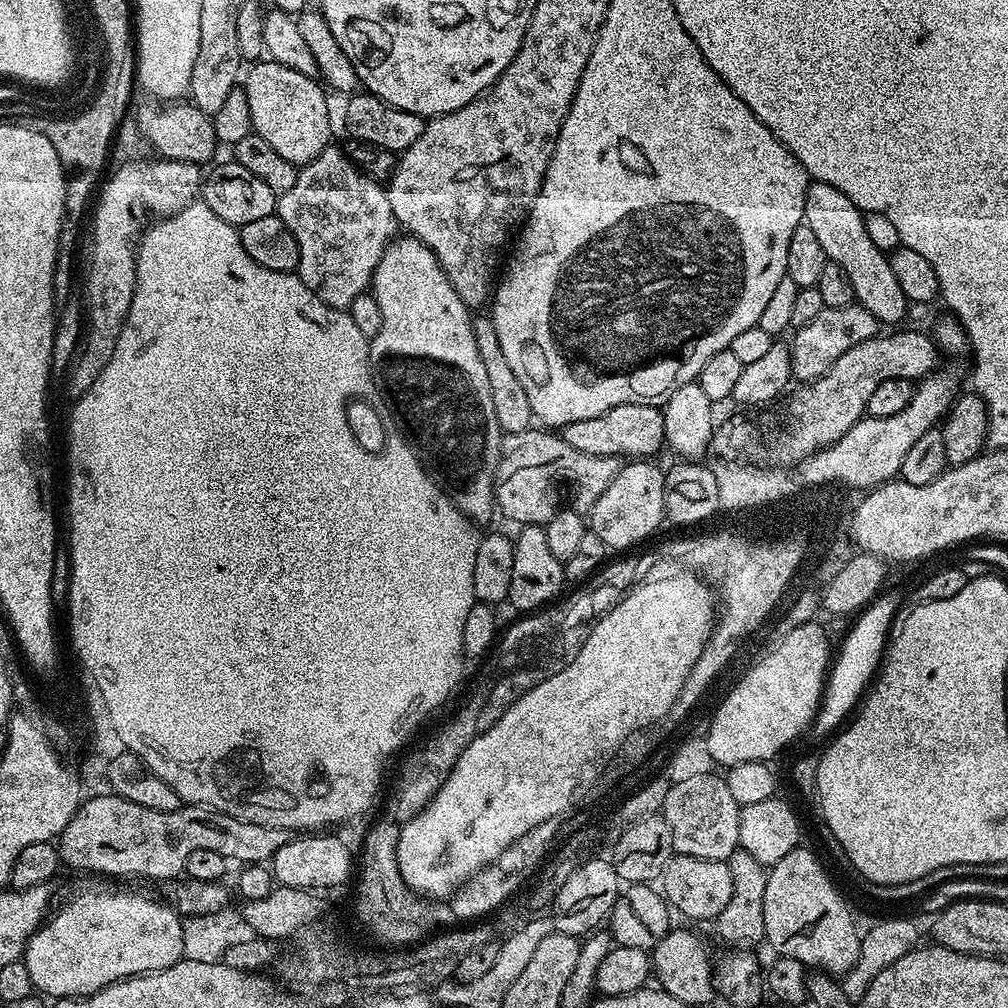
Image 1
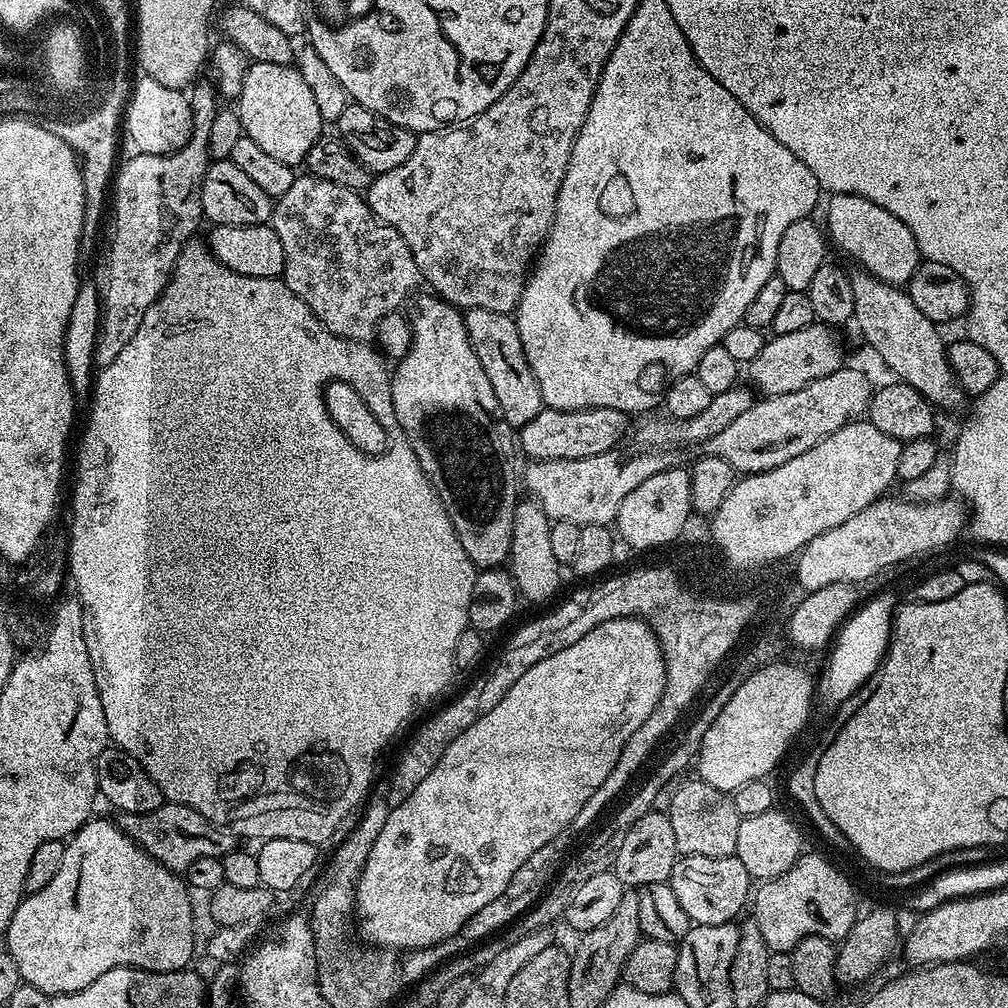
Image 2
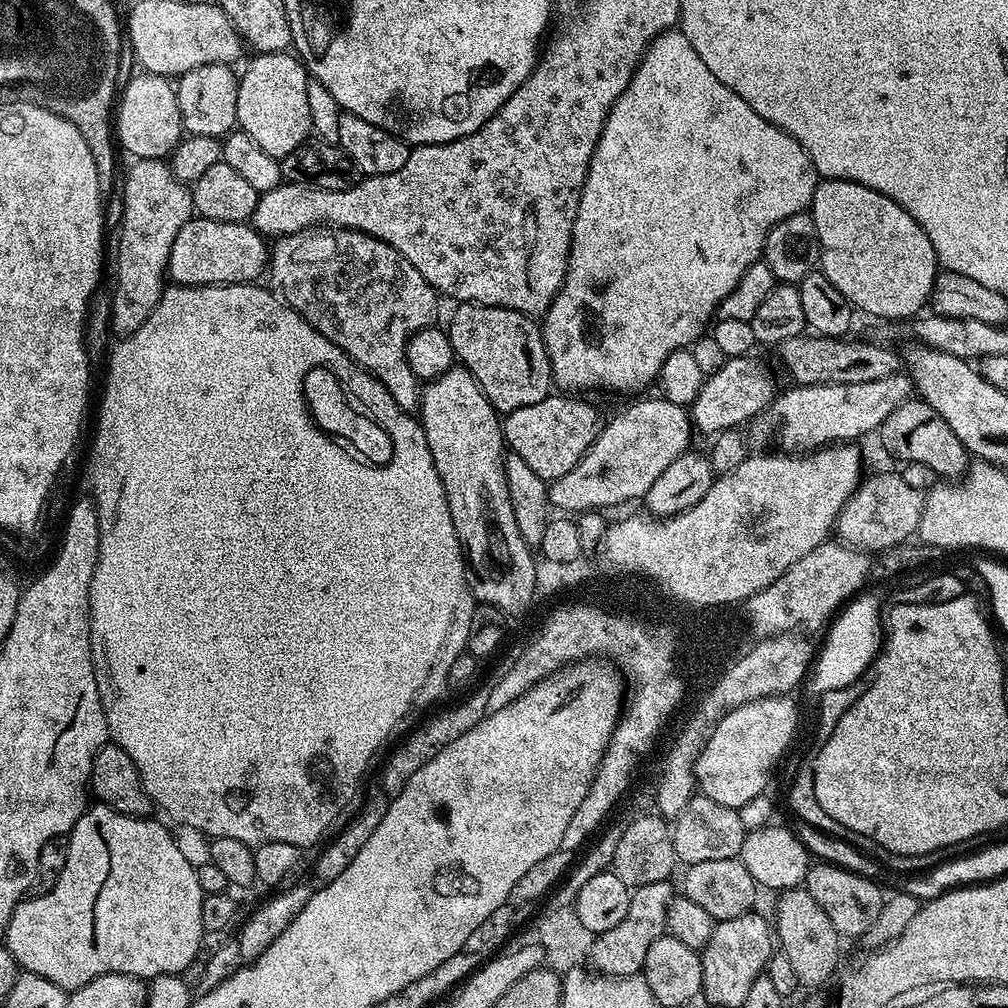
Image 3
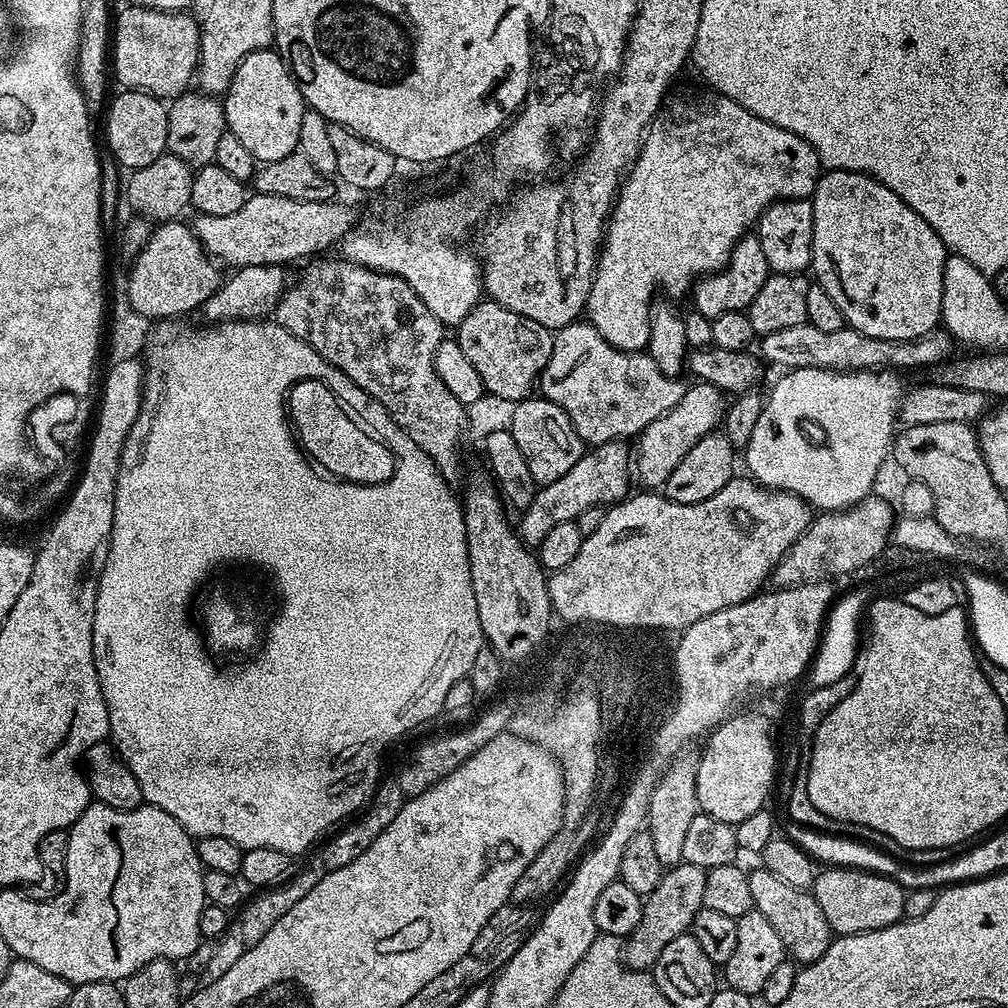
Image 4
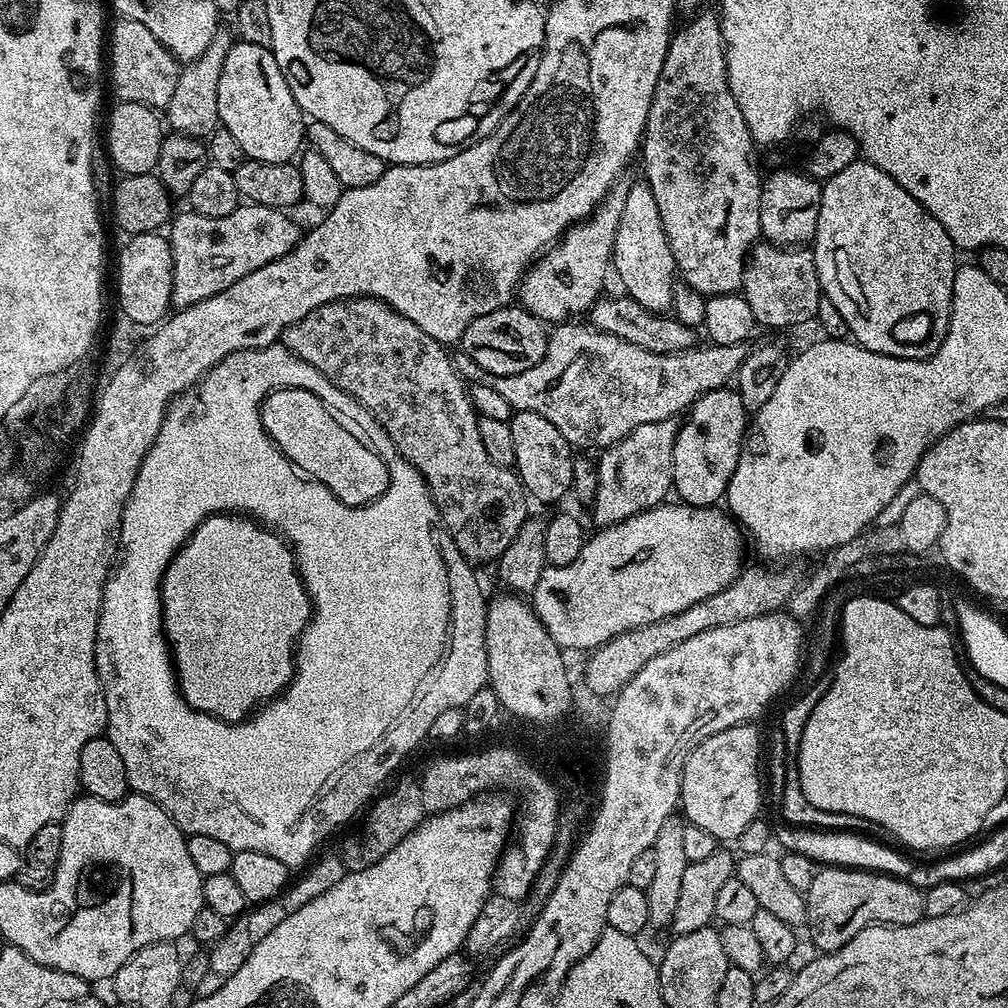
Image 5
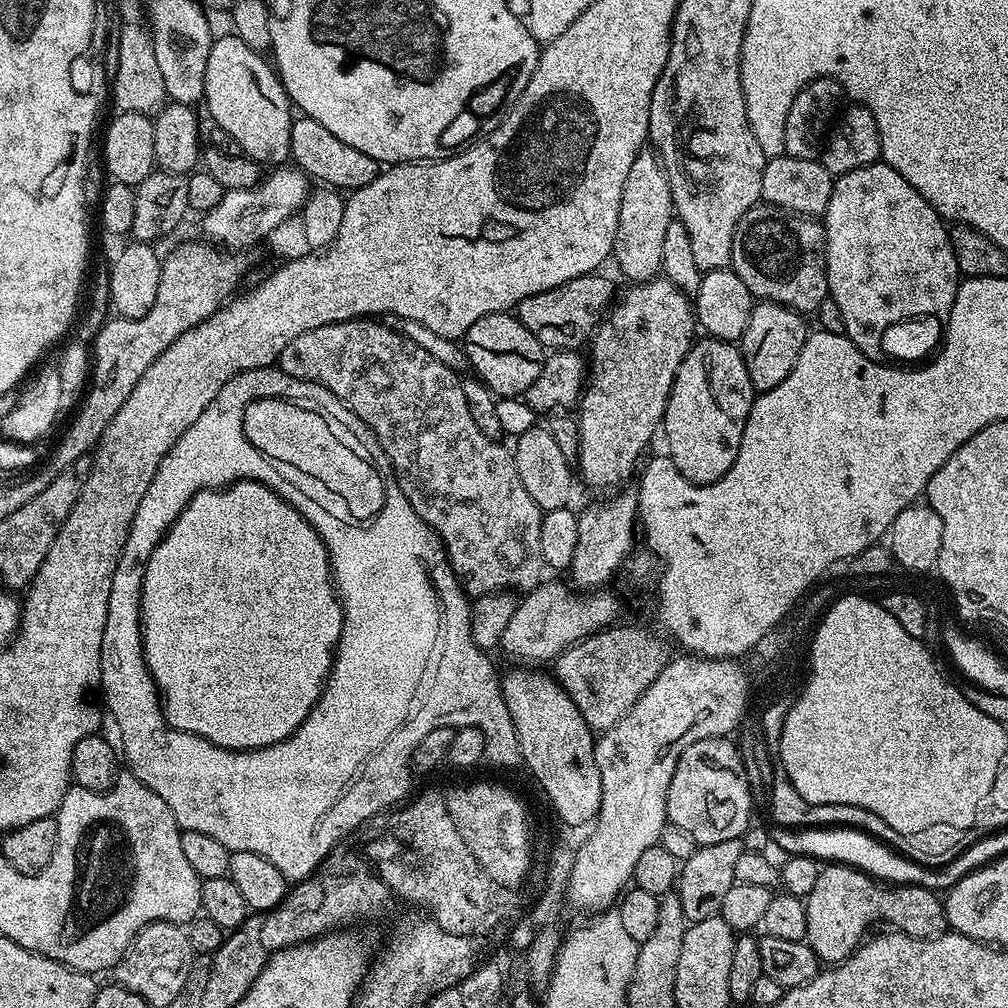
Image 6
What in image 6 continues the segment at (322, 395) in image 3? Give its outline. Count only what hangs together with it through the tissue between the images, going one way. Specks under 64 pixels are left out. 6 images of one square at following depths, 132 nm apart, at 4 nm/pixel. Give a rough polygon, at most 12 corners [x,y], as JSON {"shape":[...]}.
{"shape":[[252,400],[246,438],[328,480],[367,522],[385,477],[323,412]]}

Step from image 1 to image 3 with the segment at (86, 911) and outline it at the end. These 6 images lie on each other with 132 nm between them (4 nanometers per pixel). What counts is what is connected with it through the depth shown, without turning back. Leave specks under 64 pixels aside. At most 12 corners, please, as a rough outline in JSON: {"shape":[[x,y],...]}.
{"shape":[[99,802],[6,943],[75,990],[183,974],[205,894],[171,830]]}

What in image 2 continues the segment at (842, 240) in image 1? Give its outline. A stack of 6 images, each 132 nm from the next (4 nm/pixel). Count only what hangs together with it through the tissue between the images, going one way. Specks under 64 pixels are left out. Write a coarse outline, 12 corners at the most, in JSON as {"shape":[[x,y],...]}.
{"shape":[[851,273],[854,324],[901,384],[956,408],[941,329],[907,291]]}

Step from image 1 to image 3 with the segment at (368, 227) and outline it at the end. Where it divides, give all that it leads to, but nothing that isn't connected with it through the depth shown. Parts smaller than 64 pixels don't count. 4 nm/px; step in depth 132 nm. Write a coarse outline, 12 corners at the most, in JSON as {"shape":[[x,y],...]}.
{"shape":[[354,228],[271,245],[271,283],[404,412],[436,289]]}

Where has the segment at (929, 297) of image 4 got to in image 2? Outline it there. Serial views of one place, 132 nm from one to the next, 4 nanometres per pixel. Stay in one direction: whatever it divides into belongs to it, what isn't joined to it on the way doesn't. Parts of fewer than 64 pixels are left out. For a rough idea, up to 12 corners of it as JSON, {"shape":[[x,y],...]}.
{"shape":[[858,194],[827,200],[827,239],[882,282],[922,259],[902,218]]}

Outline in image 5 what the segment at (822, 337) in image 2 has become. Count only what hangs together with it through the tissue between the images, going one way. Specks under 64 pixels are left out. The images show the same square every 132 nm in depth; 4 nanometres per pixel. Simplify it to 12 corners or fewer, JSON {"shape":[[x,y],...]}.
{"shape":[[681,421],[646,422],[599,453],[597,529],[673,491]]}

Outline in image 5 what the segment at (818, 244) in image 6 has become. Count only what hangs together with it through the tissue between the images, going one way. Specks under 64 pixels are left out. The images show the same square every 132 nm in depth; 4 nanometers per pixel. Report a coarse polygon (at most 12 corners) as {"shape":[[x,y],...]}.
{"shape":[[757,242],[742,294],[763,328],[816,320],[812,249]]}

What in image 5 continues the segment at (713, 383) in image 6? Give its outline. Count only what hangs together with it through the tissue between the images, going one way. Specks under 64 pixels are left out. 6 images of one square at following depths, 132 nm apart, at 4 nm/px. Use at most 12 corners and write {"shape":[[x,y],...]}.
{"shape":[[725,386],[693,402],[674,442],[683,503],[725,499],[750,416]]}

